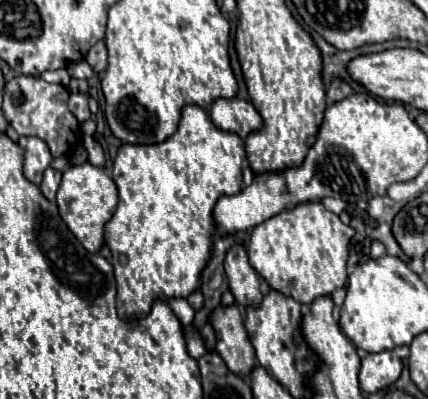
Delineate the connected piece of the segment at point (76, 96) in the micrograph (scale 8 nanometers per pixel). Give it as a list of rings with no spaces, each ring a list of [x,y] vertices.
[[[73,93],[73,95],[69,97],[69,109],[71,109],[71,113],[77,117],[79,123],[83,123],[83,121],[87,121],[87,119],[91,117],[87,99],[89,99],[89,97],[87,97],[85,93]]]

